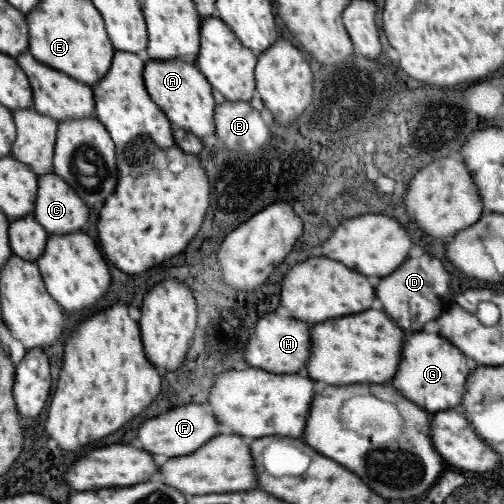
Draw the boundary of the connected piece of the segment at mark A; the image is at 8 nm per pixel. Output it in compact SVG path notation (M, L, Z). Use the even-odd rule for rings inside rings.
M145 58L142 79L149 98L165 113L173 128L182 128L200 141L205 137L216 136L212 117L215 104L211 97L211 86L191 61L154 61Z

